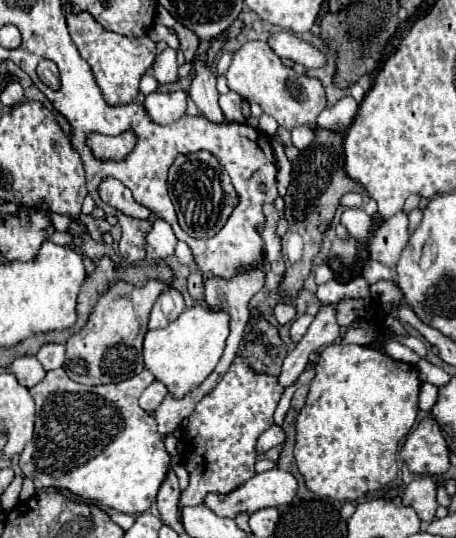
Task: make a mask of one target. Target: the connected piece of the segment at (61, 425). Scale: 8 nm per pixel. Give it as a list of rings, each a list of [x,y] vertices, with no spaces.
[[[64,368],[46,372],[46,376],[30,388],[36,402],[36,428],[32,442],[20,454],[20,468],[24,476],[34,482],[36,490],[66,488],[82,500],[98,500],[98,504],[112,506],[126,514],[146,512],[156,500],[170,468],[170,454],[164,448],[156,418],[138,406],[140,394],[152,382],[154,376],[146,370],[134,378],[106,386],[78,384],[68,378]]]

